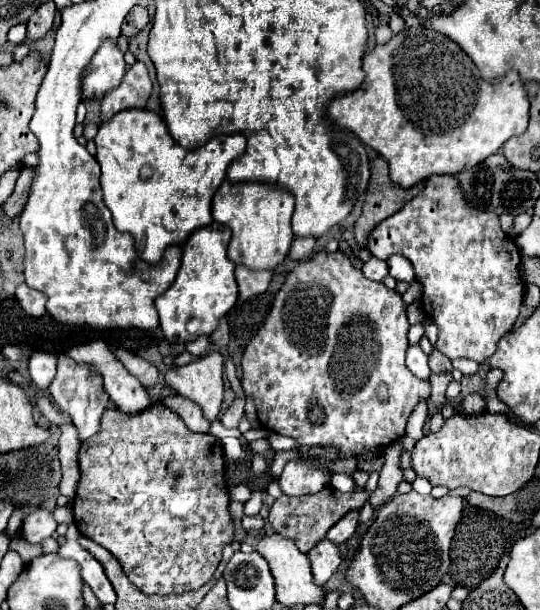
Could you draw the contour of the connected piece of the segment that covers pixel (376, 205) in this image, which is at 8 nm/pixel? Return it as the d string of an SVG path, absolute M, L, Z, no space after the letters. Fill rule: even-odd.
M375 157L371 161L371 179L369 179L369 187L367 187L369 193L365 195L363 213L355 223L357 243L361 247L365 247L371 229L377 223L381 223L383 219L387 219L389 215L397 213L407 201L411 201L415 195L419 195L421 189L423 189L421 183L411 189L403 189L403 187L397 187L395 183L391 183L387 161L383 157Z

